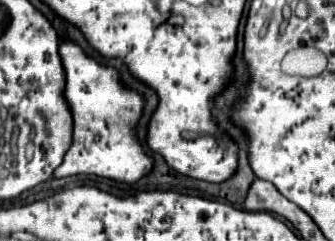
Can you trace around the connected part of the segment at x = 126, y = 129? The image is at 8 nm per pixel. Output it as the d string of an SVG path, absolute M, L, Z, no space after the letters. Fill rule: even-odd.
M61 43L59 53L67 73L65 95L67 103L71 103L75 127L71 149L65 153L63 163L55 169L55 177L87 173L123 183L139 181L153 165L153 159L145 155L135 137L135 125L141 117L143 99L137 93L123 89L115 69L95 63L95 59L87 57L77 45Z

